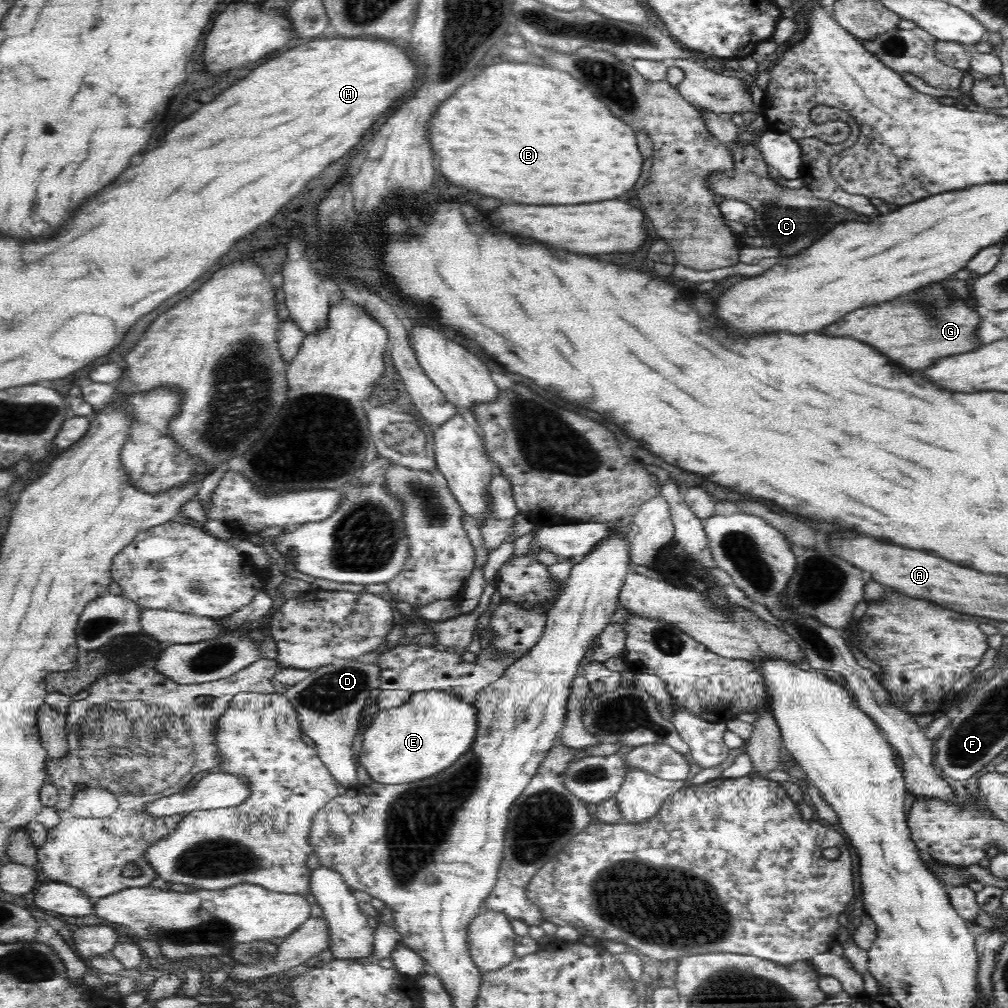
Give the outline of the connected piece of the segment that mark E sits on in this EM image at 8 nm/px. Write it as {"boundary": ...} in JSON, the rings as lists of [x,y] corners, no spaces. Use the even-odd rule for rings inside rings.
{"boundary":[[[448,691],[412,693],[405,704],[374,714],[363,734],[359,762],[378,784],[409,783],[438,774],[450,768],[472,746],[477,733],[475,706]]]}

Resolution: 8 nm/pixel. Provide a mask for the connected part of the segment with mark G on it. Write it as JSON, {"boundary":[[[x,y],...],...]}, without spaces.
{"boundary":[[[953,295],[953,301],[946,308],[934,306],[920,306],[916,302],[910,304],[878,304],[860,308],[844,316],[844,320],[822,328],[820,332],[830,336],[852,336],[880,348],[882,354],[890,356],[894,362],[908,366],[908,368],[928,368],[936,360],[946,356],[964,355],[980,348],[980,339],[976,335],[976,328],[980,324],[983,312],[970,307],[960,297]]]}

